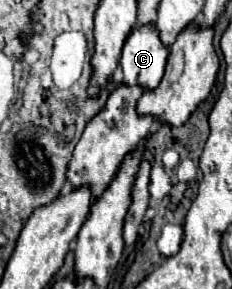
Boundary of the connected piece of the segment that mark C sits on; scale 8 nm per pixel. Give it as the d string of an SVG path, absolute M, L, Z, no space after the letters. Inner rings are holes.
M143 24L131 30L125 40L121 68L125 84L141 84L145 88L161 82L169 58L169 48L161 42L155 24Z

